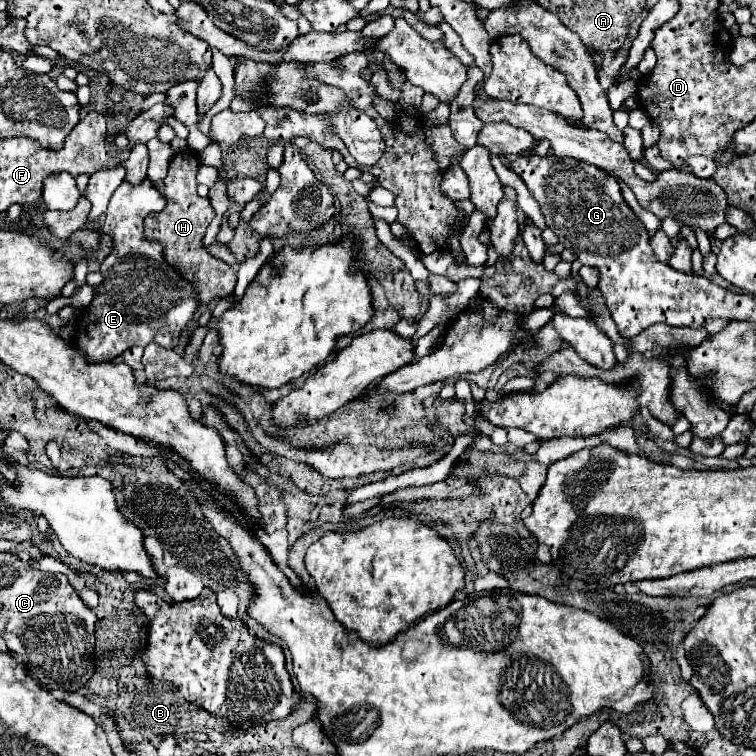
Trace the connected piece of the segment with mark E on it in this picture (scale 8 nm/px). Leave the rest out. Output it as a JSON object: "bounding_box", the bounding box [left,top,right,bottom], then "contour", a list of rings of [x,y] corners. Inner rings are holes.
{"bounding_box":[72,179,200,363],"contour":[[[148,179],[140,185],[122,183],[108,203],[102,233],[110,235],[112,251],[100,265],[100,273],[104,275],[102,285],[96,289],[92,303],[80,309],[76,317],[76,337],[72,339],[72,347],[84,353],[88,363],[112,361],[126,349],[134,345],[146,347],[152,341],[174,349],[180,331],[200,307],[194,283],[184,279],[182,273],[164,259],[162,243],[150,241],[144,235],[144,217],[160,212],[165,206],[166,197],[160,195]]]}

